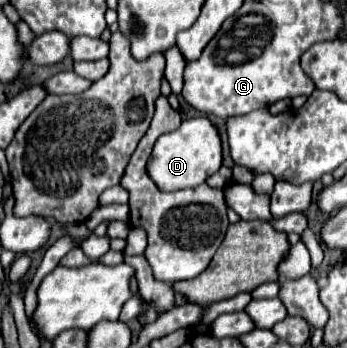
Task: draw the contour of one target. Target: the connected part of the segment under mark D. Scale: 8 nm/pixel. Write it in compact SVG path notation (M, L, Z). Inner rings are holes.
M197 116L183 120L183 124L175 132L163 134L157 140L149 158L149 174L151 178L155 178L161 190L183 190L203 184L211 174L215 174L221 168L221 160L223 154L217 126L209 118Z

